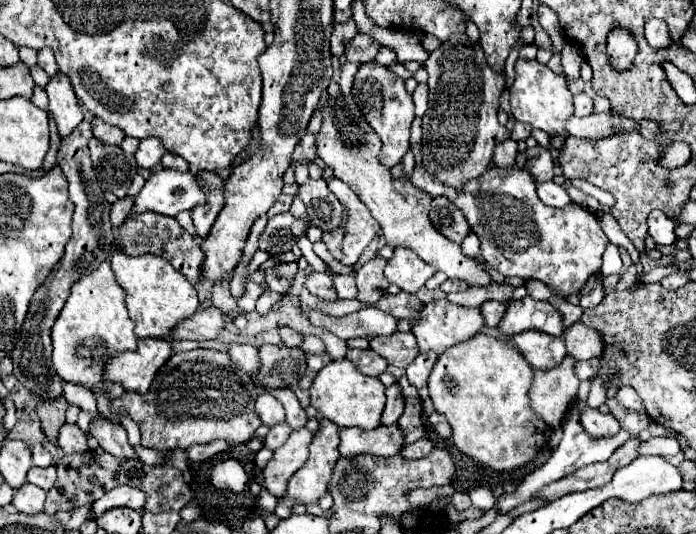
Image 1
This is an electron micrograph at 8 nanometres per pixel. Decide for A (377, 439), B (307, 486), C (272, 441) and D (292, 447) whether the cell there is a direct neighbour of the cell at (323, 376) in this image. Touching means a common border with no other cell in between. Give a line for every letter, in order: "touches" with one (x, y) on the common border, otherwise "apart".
A: touches (359, 428)
B: touches (332, 422)
C: apart
D: apart

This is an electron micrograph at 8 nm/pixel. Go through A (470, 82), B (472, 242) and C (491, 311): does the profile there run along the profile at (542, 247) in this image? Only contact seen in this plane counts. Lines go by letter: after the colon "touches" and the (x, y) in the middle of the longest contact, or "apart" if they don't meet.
A: touches (451, 186)
B: touches (479, 241)
C: apart

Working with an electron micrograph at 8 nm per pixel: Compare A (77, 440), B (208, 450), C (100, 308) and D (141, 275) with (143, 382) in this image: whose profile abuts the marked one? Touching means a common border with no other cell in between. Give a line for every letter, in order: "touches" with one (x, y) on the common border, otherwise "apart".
A: apart
B: apart
C: touches (118, 355)
D: touches (154, 337)

